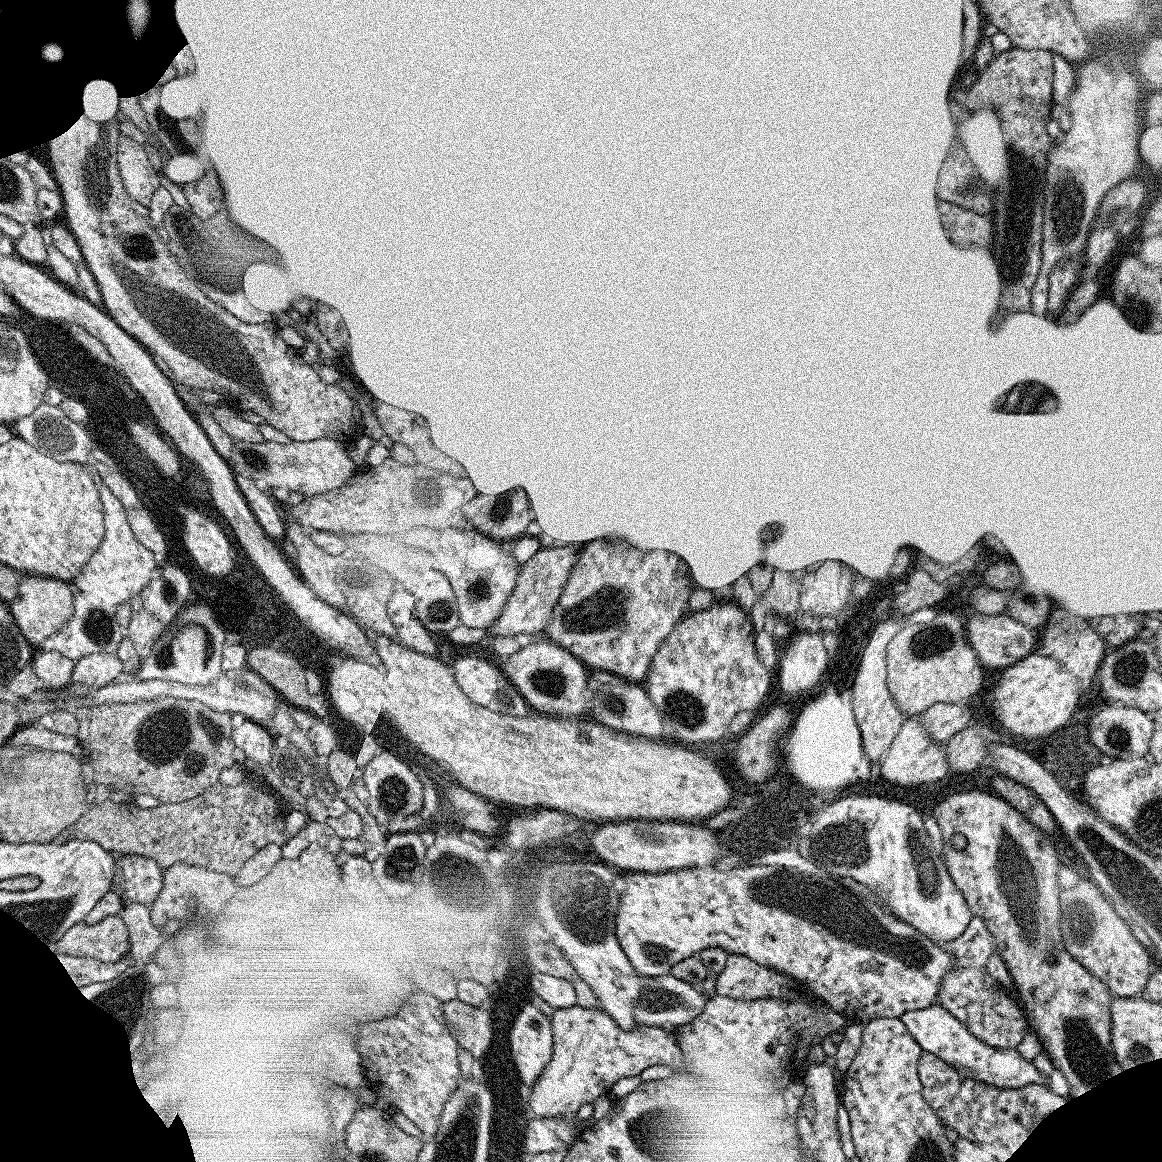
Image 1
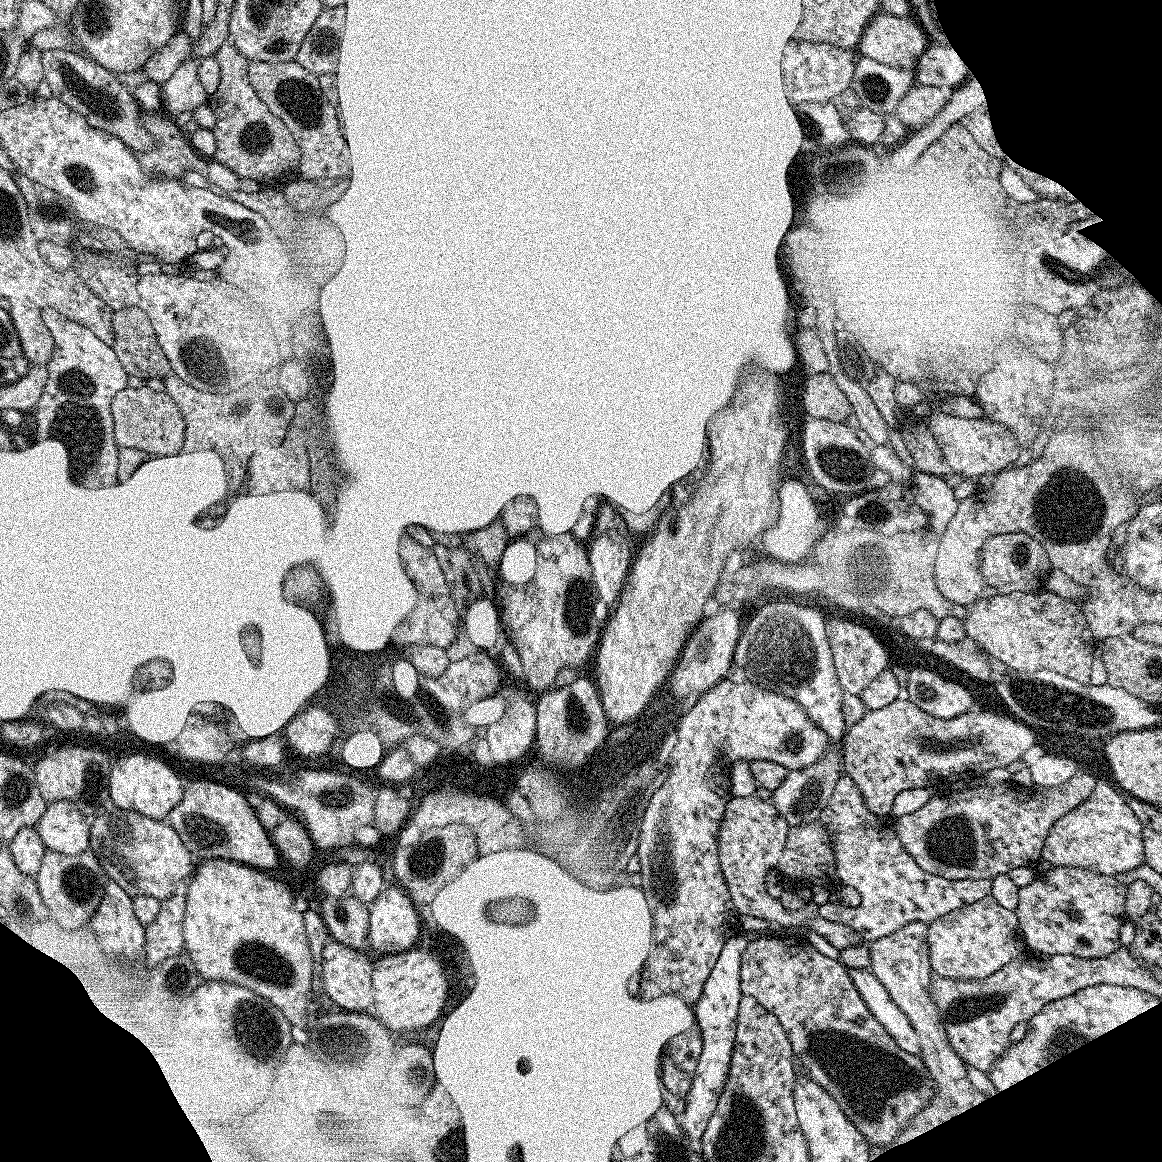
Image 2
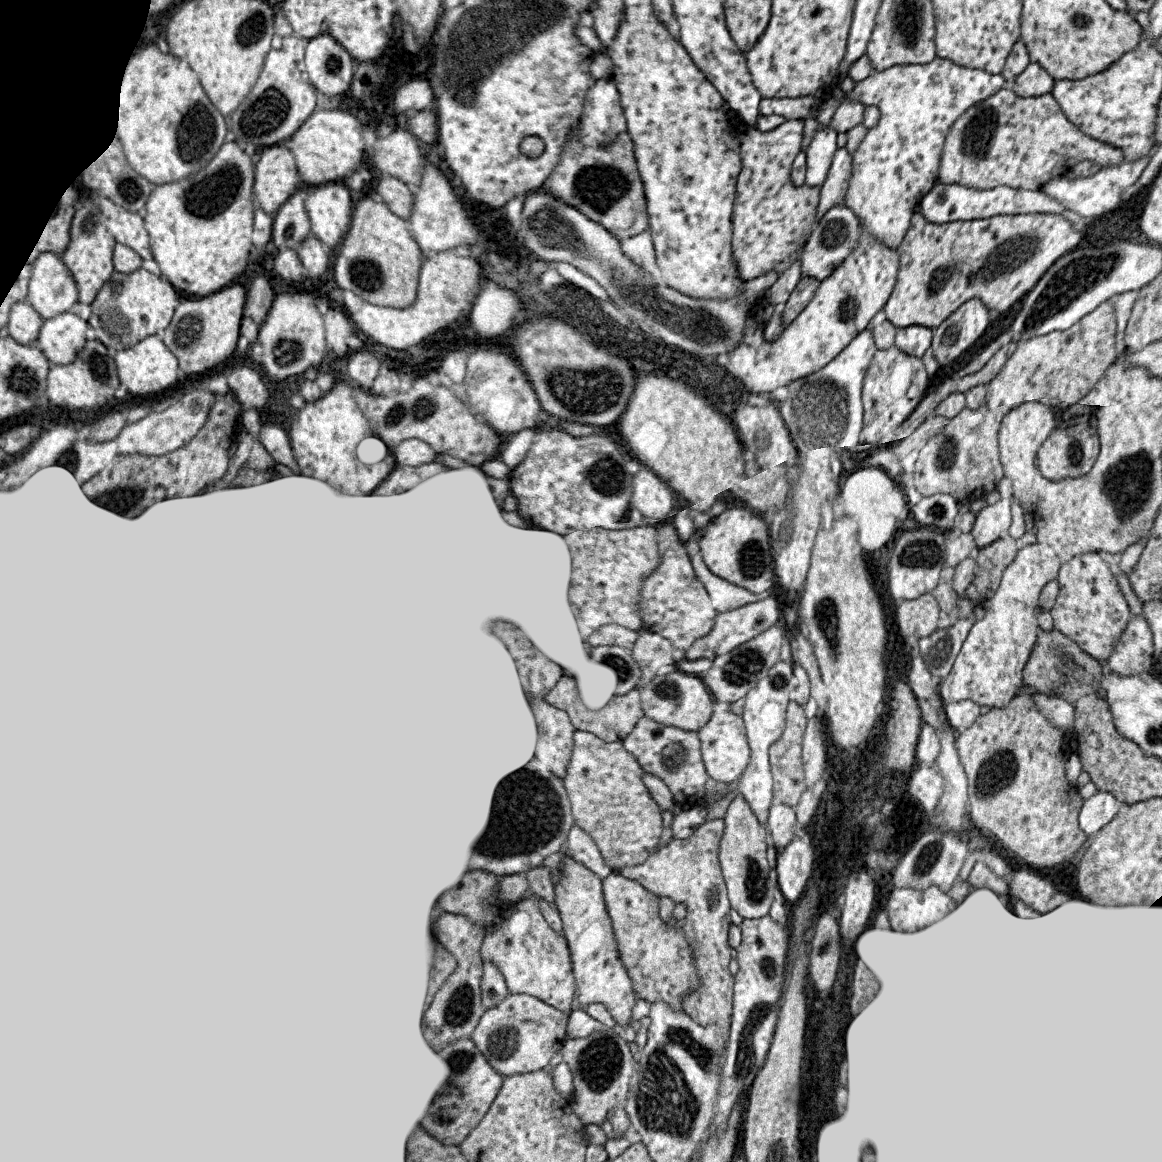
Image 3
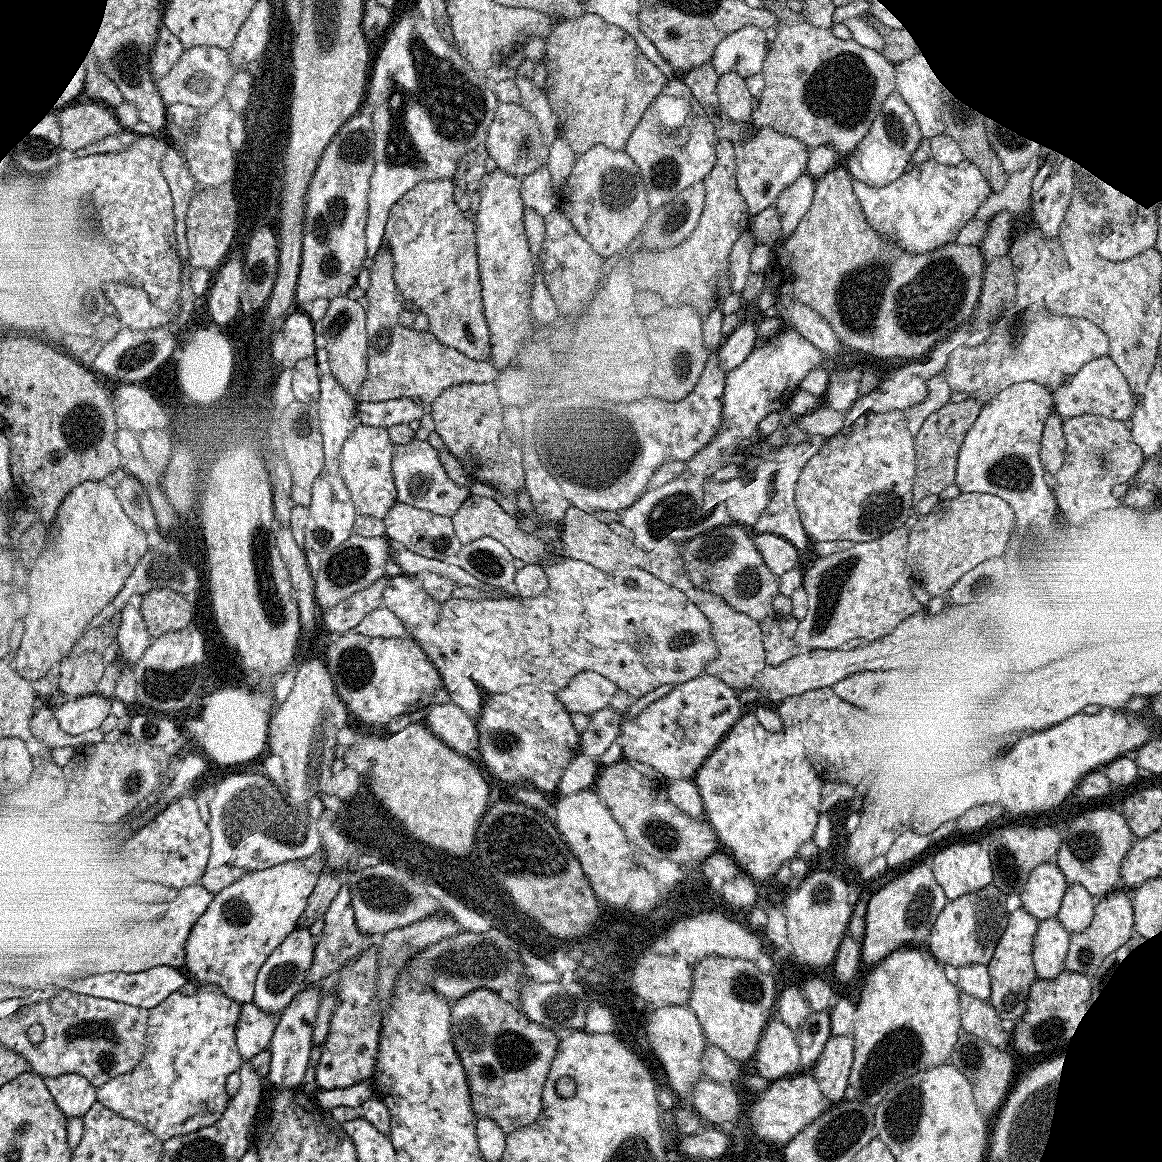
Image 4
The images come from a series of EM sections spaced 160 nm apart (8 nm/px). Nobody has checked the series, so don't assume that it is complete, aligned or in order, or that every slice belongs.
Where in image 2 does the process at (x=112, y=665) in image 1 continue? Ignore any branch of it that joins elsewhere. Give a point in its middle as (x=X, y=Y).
(x=922, y=103)

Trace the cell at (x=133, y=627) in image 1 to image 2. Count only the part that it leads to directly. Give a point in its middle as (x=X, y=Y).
(x=865, y=128)

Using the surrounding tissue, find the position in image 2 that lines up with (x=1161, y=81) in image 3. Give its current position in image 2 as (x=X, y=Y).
(x=1145, y=859)

